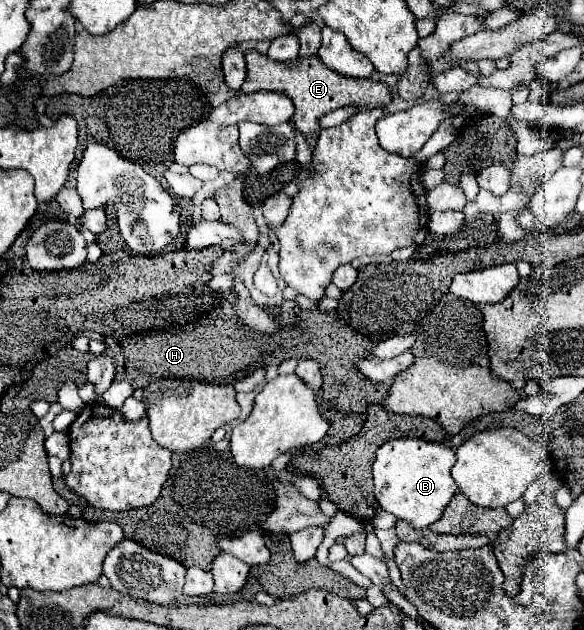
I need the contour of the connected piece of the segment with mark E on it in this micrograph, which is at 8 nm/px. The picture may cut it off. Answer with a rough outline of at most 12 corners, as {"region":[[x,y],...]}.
{"region":[[246,54],[242,92],[274,90],[294,126],[318,136],[320,116],[392,102],[372,78],[346,78],[318,56],[272,62]]}

